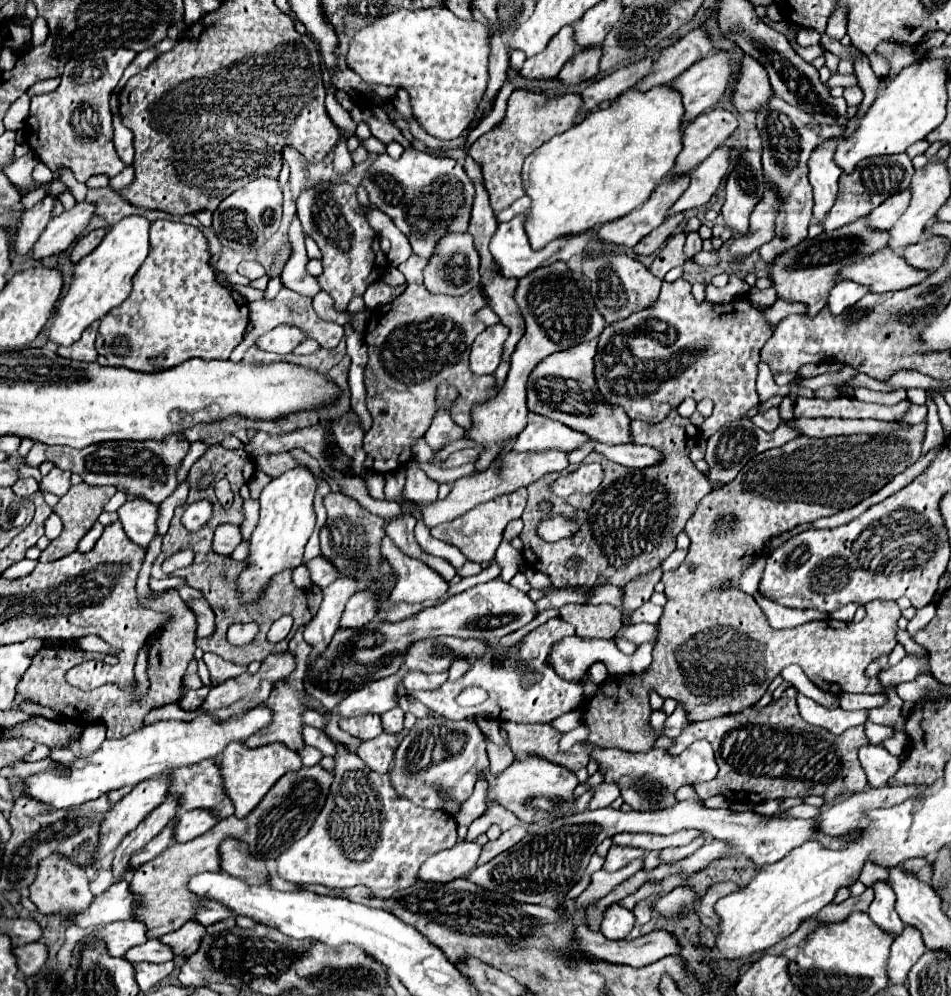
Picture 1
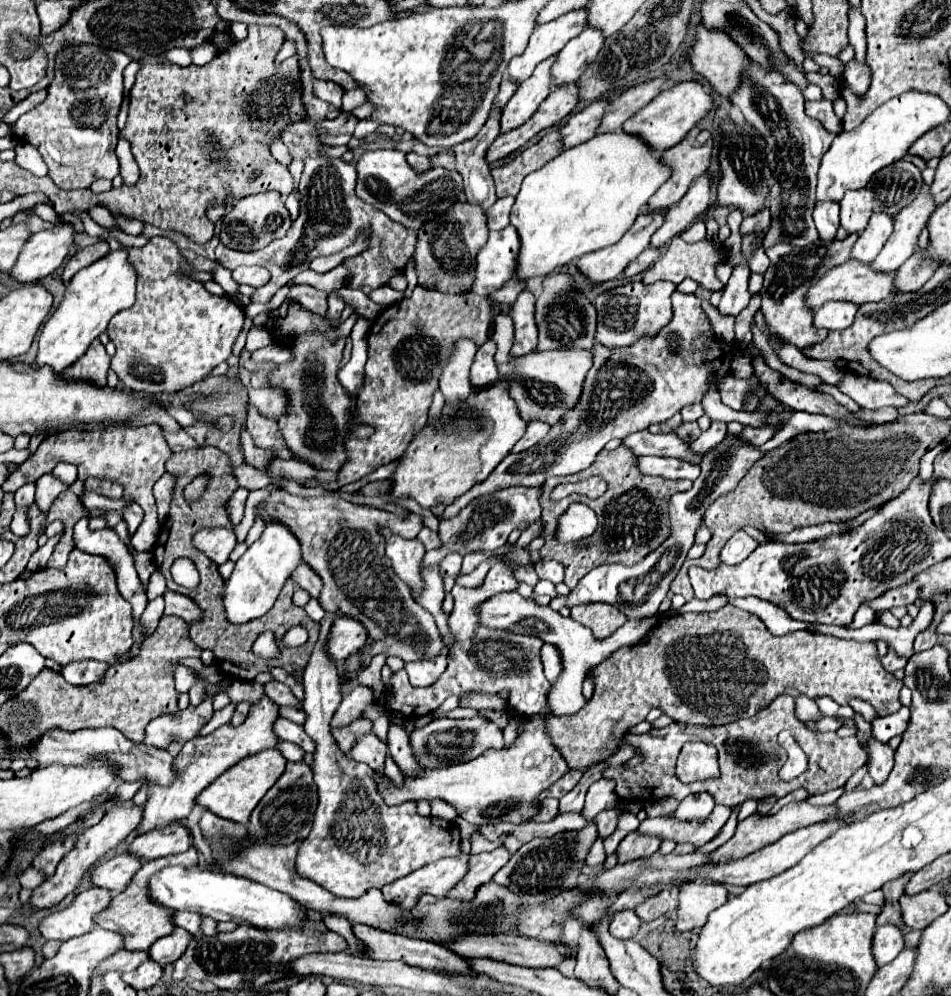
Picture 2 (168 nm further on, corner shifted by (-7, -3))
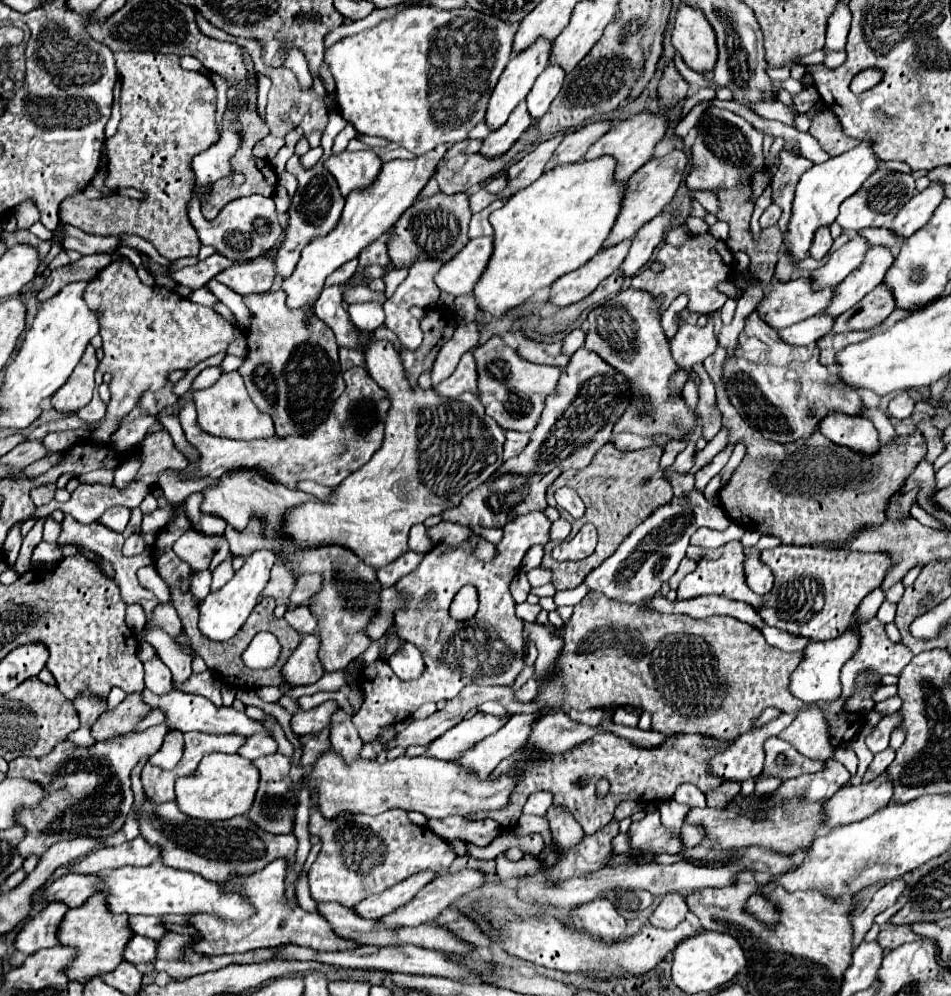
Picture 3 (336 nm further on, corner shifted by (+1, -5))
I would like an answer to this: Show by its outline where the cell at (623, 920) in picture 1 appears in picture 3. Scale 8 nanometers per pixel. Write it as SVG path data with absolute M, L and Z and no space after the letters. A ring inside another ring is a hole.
M599 899L593 903L581 905L573 919L577 919L577 925L591 933L593 937L599 937L603 941L617 941L625 933L625 919L617 913L615 905L607 899Z

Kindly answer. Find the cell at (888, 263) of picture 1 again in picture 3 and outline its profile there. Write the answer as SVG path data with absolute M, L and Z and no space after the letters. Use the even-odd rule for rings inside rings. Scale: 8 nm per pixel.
M809 277L791 279L789 283L777 283L759 303L759 313L775 329L789 327L811 315L823 313L833 299L833 287L813 289Z

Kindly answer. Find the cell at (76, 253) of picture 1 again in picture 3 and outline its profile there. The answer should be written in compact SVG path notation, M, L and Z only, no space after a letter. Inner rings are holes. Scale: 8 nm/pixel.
M93 253L93 255L83 255L79 261L57 267L49 273L45 287L39 291L37 299L45 301L53 297L65 283L81 281L81 279L93 279L101 269L105 269L111 263L109 253Z

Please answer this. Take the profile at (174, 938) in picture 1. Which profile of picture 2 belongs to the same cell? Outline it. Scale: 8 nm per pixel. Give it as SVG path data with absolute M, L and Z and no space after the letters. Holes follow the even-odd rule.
M175 929L173 933L161 937L159 941L155 941L147 953L149 953L149 959L159 963L159 965L167 965L167 963L173 963L177 957L181 957L189 945L189 941L193 939L191 933L187 933L185 929Z

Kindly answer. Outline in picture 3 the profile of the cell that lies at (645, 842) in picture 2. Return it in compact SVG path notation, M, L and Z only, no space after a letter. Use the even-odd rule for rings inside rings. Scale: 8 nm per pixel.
M659 813L645 815L645 819L631 823L629 827L629 845L631 849L637 849L645 855L655 855L655 853L679 853L681 839L677 835L669 835L665 827L661 827Z

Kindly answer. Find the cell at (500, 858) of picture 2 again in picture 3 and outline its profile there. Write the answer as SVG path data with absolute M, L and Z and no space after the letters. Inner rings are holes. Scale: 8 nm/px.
M463 869L463 871L457 871L457 873L445 873L445 875L437 875L433 879L433 883L429 883L429 887L421 889L417 893L417 897L413 897L405 907L399 907L397 911L393 911L393 915L387 915L383 917L381 921L389 927L415 927L419 923L427 923L427 921L433 921L437 919L445 909L451 907L453 901L465 897L467 893L479 889L481 885L485 883L485 873L481 869Z

